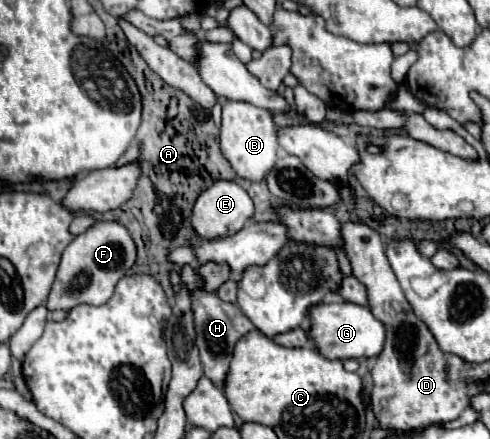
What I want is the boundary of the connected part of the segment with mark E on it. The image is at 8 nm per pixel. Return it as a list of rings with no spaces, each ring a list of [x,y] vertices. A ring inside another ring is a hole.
[[[218,180],[198,196],[192,210],[192,226],[200,238],[214,240],[214,238],[222,238],[240,230],[252,218],[252,214],[254,214],[254,204],[248,192],[240,188],[236,182]]]

